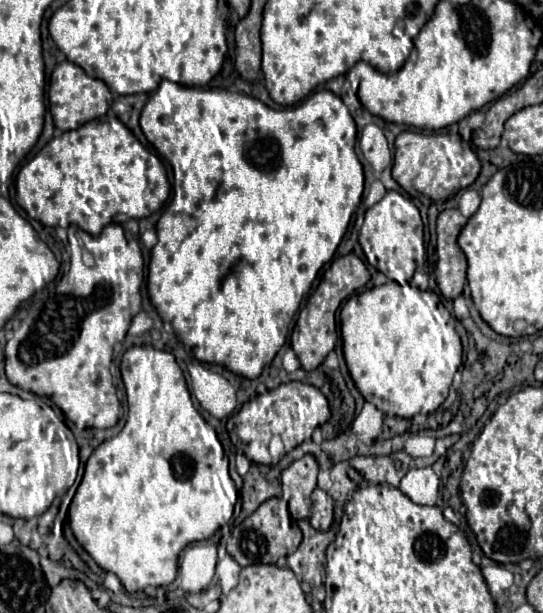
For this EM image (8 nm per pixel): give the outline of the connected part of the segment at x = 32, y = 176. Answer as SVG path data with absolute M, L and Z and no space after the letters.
M112 116L112 118L98 118L98 120L92 120L92 122L88 122L88 124L80 126L80 128L76 128L76 130L70 130L70 132L64 132L62 136L58 136L58 138L52 138L30 162L26 162L26 164L20 168L20 172L18 172L18 176L16 176L16 202L18 202L20 208L26 210L26 214L28 214L30 218L36 218L36 220L42 222L44 226L62 226L62 228L68 228L70 224L76 224L76 226L80 226L84 232L88 232L88 234L92 234L92 236L98 236L98 234L102 232L102 228L108 226L108 224L124 224L124 222L128 222L128 220L132 220L132 218L138 218L138 220L140 220L140 218L150 216L152 212L156 212L156 210L160 210L160 208L164 206L164 202L168 200L168 194L170 194L170 184L168 184L166 172L164 172L162 160L156 158L156 156L152 156L152 154L138 142L138 138L136 138L118 118L114 118L114 116Z

